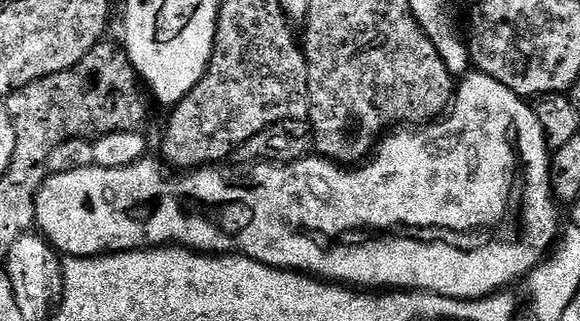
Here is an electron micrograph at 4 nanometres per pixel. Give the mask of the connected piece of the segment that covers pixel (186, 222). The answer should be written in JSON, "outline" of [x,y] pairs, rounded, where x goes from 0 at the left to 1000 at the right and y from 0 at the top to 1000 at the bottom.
{"outline":[[[822,221],[791,252],[783,287],[783,321],[771,358],[733,393],[674,408],[657,433],[645,489],[622,517],[595,517],[581,511],[576,498],[560,498],[550,480],[540,480],[505,511],[434,505],[426,517],[414,517],[421,523],[360,517],[334,523],[316,542],[298,542],[274,495],[269,495],[271,502],[262,495],[250,492],[210,523],[160,517],[124,530],[114,542],[84,545],[69,586],[69,601],[62,607],[60,707],[72,726],[76,745],[112,801],[176,798],[190,785],[238,785],[250,773],[303,763],[312,773],[329,773],[331,782],[347,791],[412,788],[467,835],[522,847],[560,879],[612,891],[621,903],[747,910],[784,935],[828,935],[834,922],[847,922],[874,900],[869,894],[886,882],[888,872],[902,875],[929,822],[938,819],[941,788],[960,757],[969,723],[964,660],[967,651],[952,604],[952,517],[945,433],[938,427],[919,327],[909,308],[884,293],[872,268],[866,268],[866,255]]]}

